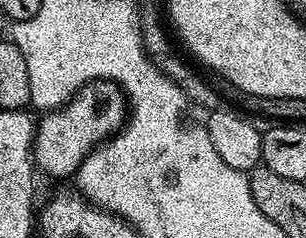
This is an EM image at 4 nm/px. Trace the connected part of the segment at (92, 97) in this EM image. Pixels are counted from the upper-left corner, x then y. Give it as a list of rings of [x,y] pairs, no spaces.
[[[95,80],[85,84],[65,104],[44,113],[43,120],[38,121],[34,133],[34,165],[55,178],[76,175],[93,149],[125,126],[128,112],[120,85],[112,80]]]

